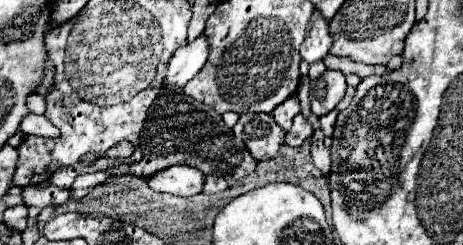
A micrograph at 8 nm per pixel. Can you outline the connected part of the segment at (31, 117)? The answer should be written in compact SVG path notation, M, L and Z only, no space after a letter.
M27 114L21 120L19 130L23 134L39 134L39 136L57 136L57 128L49 124L49 120L45 120L43 116L37 114Z

